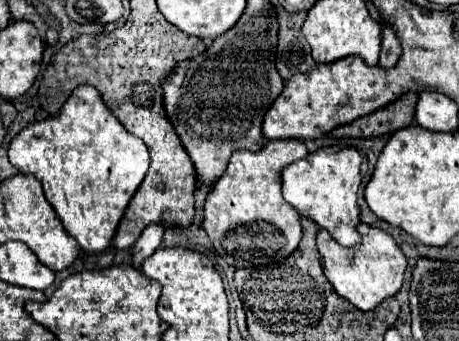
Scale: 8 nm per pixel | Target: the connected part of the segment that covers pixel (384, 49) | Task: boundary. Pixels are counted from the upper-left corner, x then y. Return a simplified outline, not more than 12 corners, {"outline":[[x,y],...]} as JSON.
{"outline":[[382,22],[380,66],[392,68],[402,53],[396,32]]}

